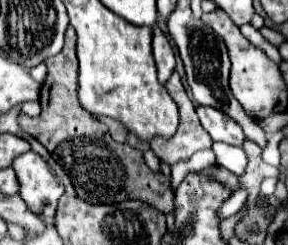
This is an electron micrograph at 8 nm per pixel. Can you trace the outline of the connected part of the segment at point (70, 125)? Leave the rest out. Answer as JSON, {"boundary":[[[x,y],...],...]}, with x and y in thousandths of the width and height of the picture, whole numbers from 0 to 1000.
{"boundary":[[[233,106],[226,188],[219,204],[156,245],[170,302],[142,351],[135,416],[142,465],[128,482],[101,482],[66,465],[66,514],[80,539],[128,563],[198,653],[219,694],[240,710],[260,784],[281,816],[316,833],[406,833],[427,816],[497,816],[531,849],[552,849],[566,873],[601,865],[601,776],[587,767],[587,727],[566,710],[538,710],[497,653],[490,620],[441,596],[406,588],[372,555],[372,514],[330,498],[309,457],[295,457],[267,408],[267,229],[260,229],[260,131]]]}

